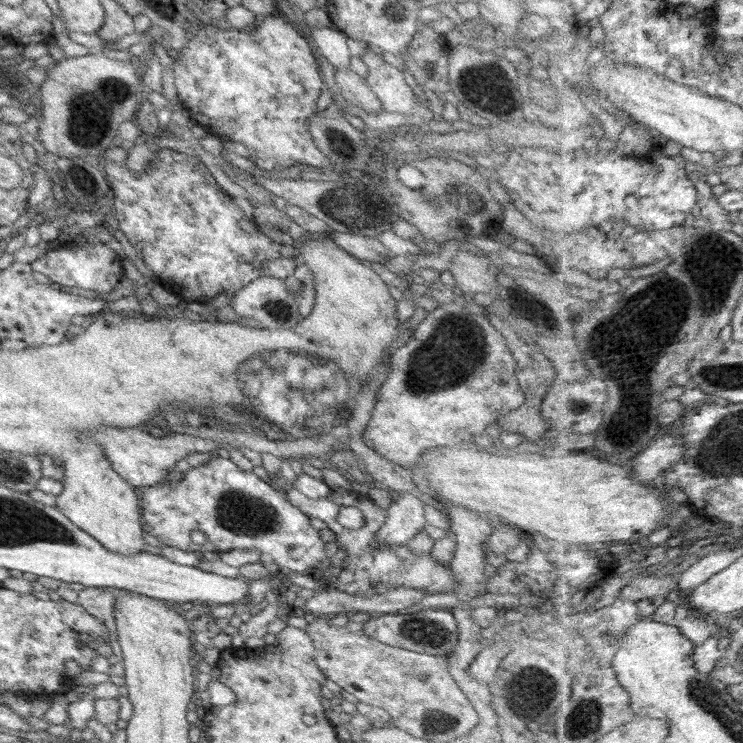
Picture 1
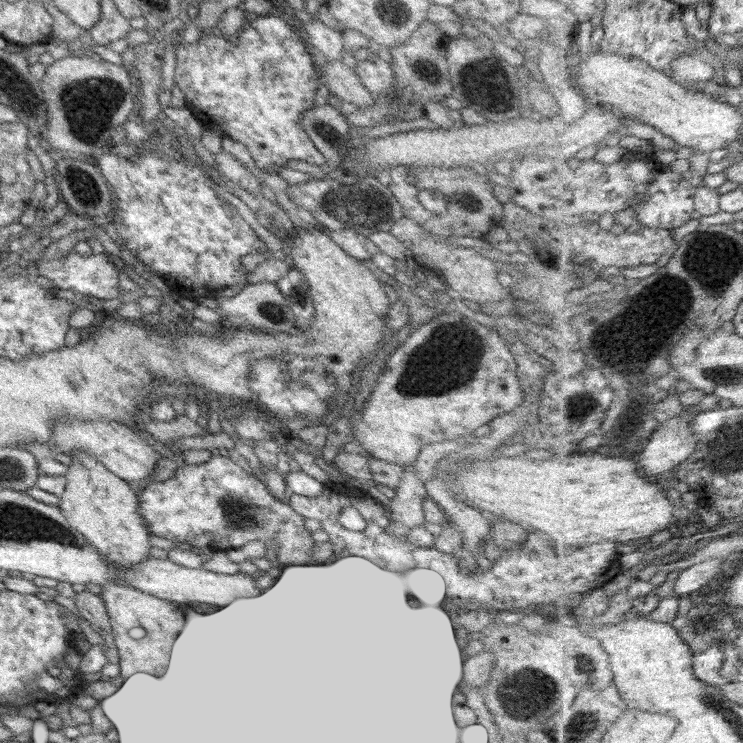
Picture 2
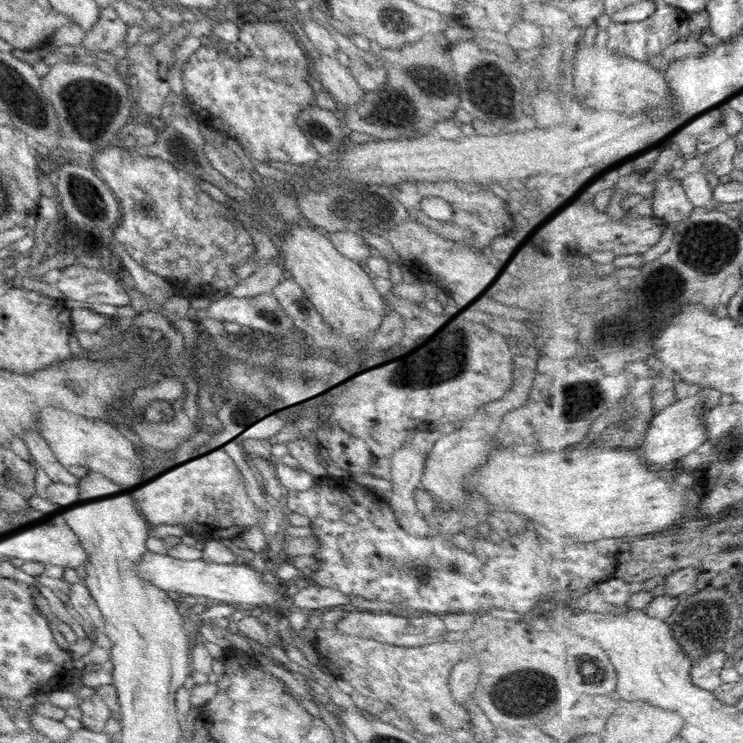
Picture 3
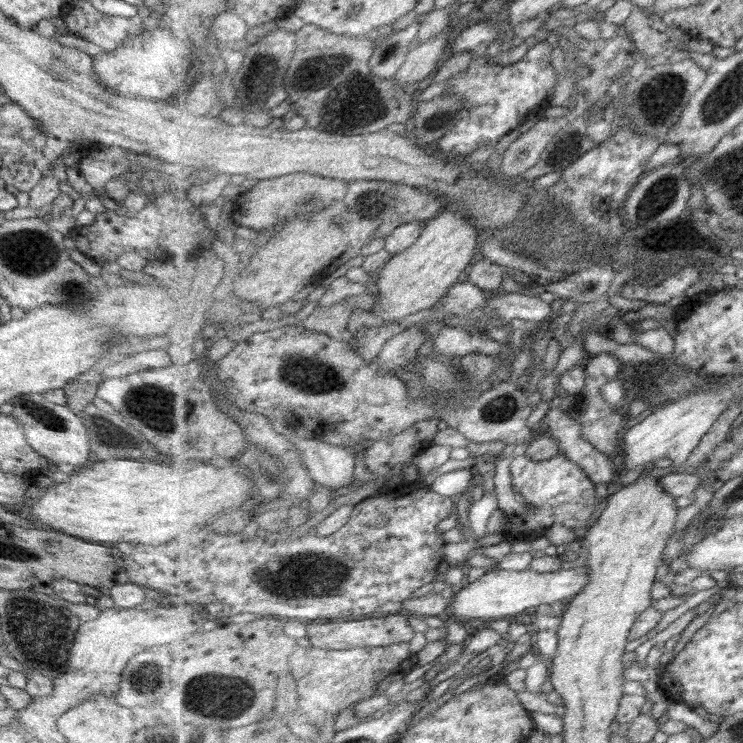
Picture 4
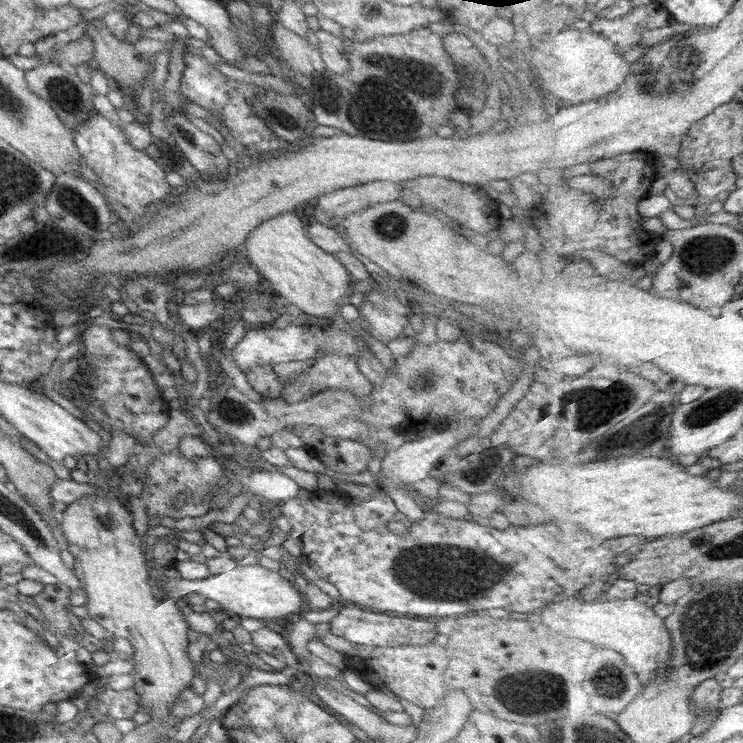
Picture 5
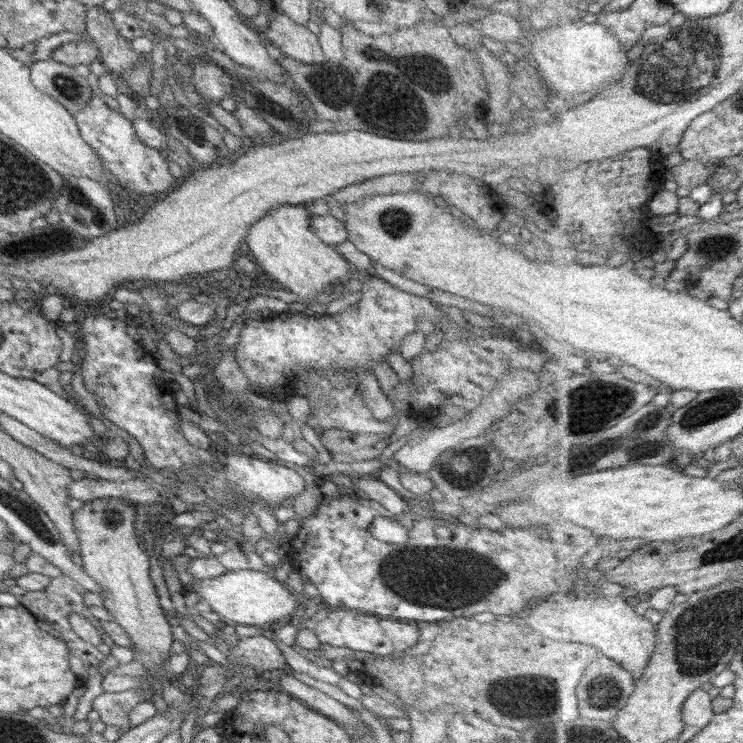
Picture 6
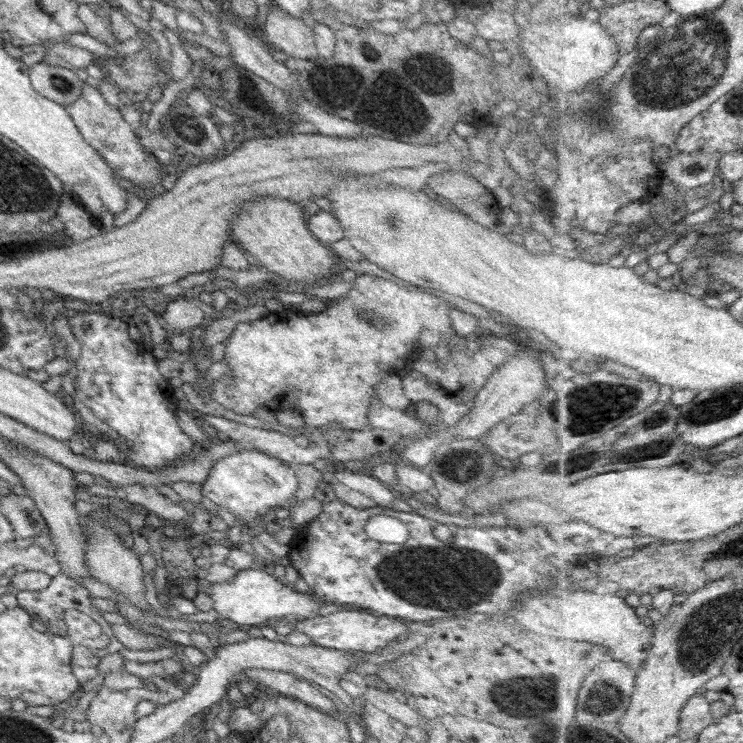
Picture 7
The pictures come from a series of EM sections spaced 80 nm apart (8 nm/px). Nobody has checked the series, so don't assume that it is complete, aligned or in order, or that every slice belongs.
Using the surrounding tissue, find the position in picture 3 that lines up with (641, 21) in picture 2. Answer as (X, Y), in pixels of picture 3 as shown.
(645, 28)

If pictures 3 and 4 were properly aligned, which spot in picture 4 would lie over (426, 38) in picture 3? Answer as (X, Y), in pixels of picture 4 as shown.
(321, 30)

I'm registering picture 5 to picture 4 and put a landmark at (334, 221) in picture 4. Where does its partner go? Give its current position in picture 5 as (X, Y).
(400, 225)

